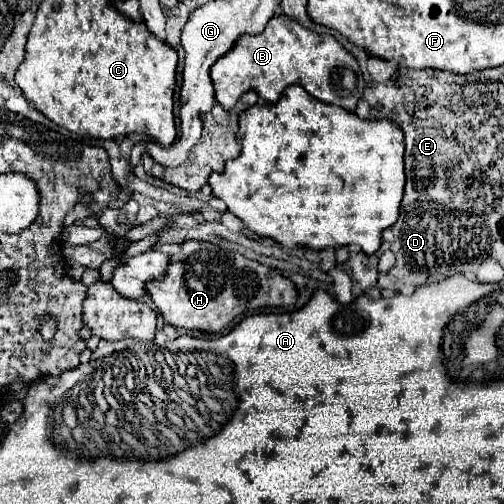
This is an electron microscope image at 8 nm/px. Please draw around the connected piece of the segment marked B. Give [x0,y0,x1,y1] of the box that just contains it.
[210,14,364,112]

